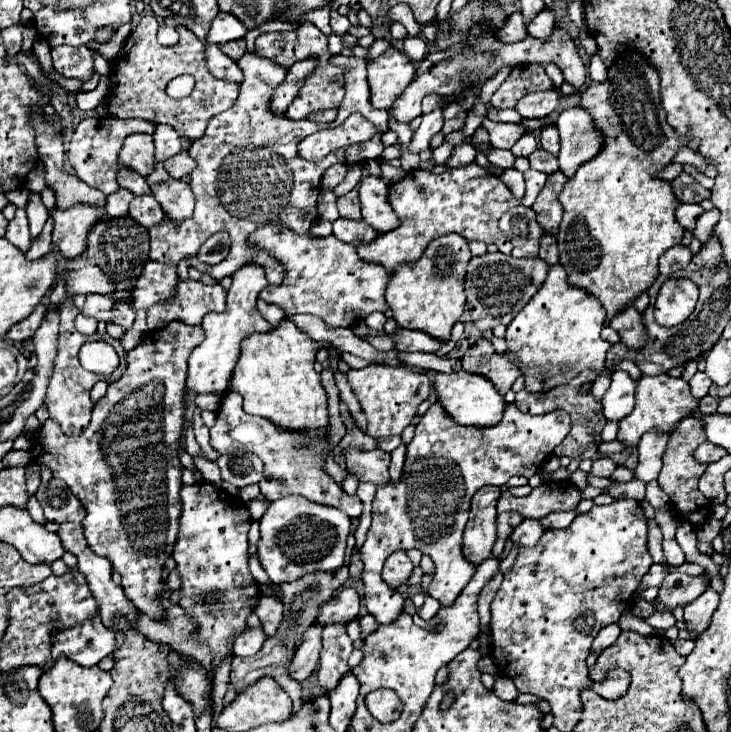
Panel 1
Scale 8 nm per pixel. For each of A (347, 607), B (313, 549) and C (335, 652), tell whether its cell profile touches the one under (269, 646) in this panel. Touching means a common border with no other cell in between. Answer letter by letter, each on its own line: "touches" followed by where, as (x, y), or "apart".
A: touches (327, 600)
B: touches (310, 573)
C: touches (319, 685)

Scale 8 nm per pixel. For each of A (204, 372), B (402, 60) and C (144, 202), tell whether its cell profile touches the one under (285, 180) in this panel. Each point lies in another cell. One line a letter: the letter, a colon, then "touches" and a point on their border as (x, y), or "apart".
A: touches (255, 265)
B: touches (369, 90)
C: touches (158, 223)

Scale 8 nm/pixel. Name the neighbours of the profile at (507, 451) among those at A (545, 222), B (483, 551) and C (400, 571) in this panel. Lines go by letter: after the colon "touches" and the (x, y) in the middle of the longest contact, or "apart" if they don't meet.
A: apart
B: touches (467, 522)
C: touches (383, 566)

